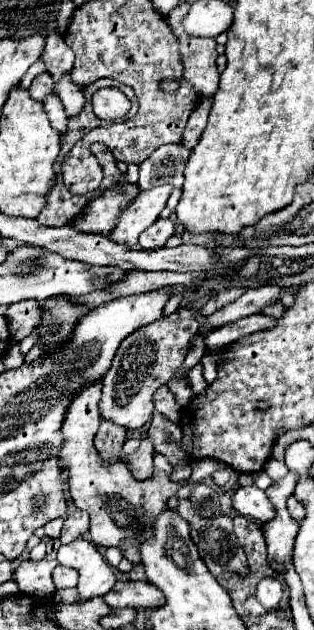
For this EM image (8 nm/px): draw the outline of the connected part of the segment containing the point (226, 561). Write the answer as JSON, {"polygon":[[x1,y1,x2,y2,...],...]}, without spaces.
{"polygon":[[188,498,178,500,178,514,184,520,190,522,190,526,192,526,192,540,198,546,200,558,206,562,208,570,214,576,218,576,222,572,234,572,234,574,240,574,240,576,248,574,248,560,246,560,246,554,244,554,238,538,232,532,232,518,230,516,222,516,222,520,206,520,206,518,202,518,202,516,198,516,194,512,192,502]]}

